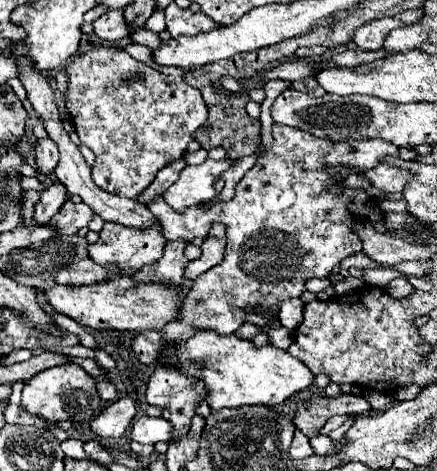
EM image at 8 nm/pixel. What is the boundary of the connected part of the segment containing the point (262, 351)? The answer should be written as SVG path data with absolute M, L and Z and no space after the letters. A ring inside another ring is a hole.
M198 330L188 342L162 348L160 362L182 368L188 376L200 376L208 388L206 402L212 410L238 408L238 406L280 406L296 392L308 390L314 384L314 374L304 368L300 360L286 350L278 350L272 344L254 348L250 340L242 340L234 334L218 336L210 330ZM196 362L204 362L202 368Z

